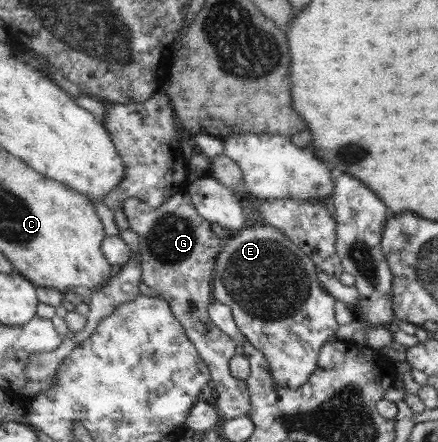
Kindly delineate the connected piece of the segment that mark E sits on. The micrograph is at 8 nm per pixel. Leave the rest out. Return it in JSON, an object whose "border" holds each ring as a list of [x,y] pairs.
{"border":[[[251,222],[248,227],[229,238],[223,247],[217,259],[212,285],[215,300],[232,308],[237,326],[246,340],[265,354],[279,387],[297,389],[310,382],[310,378],[319,369],[321,349],[329,340],[335,340],[334,334],[339,328],[339,322],[335,320],[337,299],[325,290],[318,277],[318,266],[302,247],[273,225]]]}

